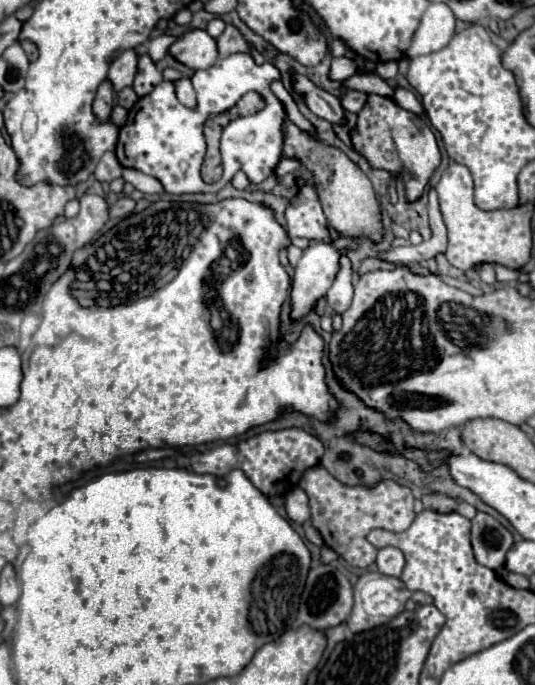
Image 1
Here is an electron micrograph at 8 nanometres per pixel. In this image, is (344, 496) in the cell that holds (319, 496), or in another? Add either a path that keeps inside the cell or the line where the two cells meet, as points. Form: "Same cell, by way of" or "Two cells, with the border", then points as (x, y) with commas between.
Same cell, by way of (331, 493)

